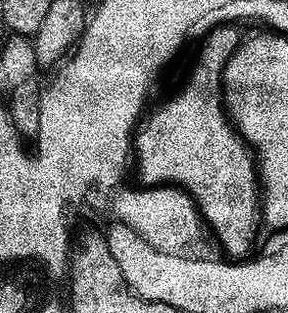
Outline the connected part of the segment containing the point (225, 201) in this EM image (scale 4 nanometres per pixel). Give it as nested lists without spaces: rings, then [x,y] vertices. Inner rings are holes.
[[[234,24],[216,26],[201,39],[198,59],[186,83],[159,108],[158,114],[150,119],[147,117],[141,123],[132,142],[136,151],[136,166],[138,162],[138,170],[142,173],[141,181],[146,184],[173,184],[192,195],[217,243],[234,260],[245,259],[251,253],[249,250],[258,238],[258,222],[260,226],[260,171],[256,165],[256,155],[227,114],[222,93],[224,70],[232,52],[236,52],[244,37],[243,31],[238,31],[238,28]]]

